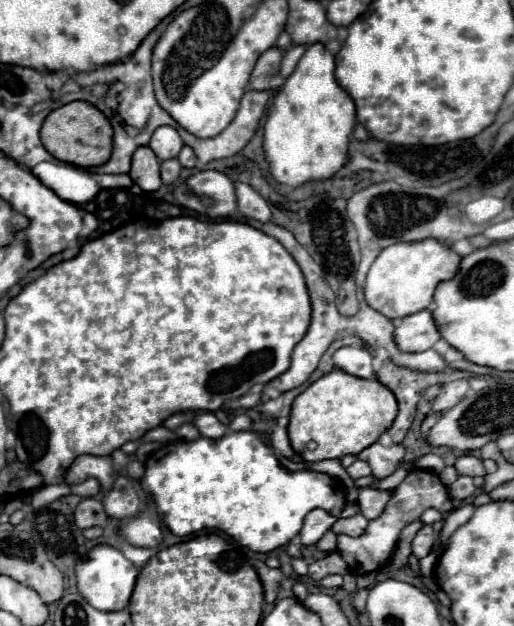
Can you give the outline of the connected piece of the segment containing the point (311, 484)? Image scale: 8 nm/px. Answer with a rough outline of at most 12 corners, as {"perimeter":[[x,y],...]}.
{"perimeter":[[256,431],[168,443],[142,489],[174,535],[286,545],[346,493]]}

